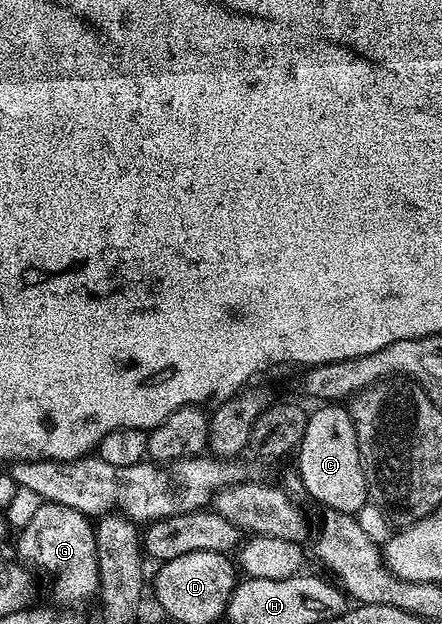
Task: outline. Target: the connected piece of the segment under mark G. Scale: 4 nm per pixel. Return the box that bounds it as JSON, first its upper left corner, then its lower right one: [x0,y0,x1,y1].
[17,503,98,606]

